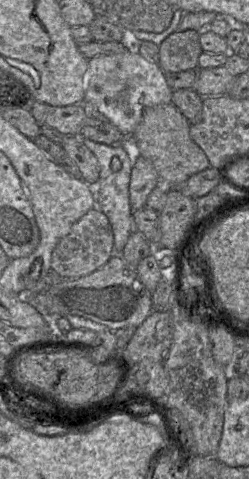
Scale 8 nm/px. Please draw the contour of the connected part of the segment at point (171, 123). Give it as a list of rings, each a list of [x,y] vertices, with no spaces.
[[[159,104],[144,109],[142,119],[132,134],[138,155],[152,163],[160,183],[166,188],[180,186],[192,175],[210,167],[207,156],[190,137],[190,125],[175,105]]]

